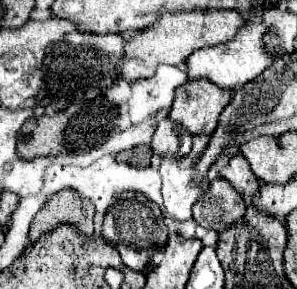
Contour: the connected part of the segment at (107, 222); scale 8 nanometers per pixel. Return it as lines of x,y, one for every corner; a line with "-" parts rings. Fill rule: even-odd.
119,192
105,218
103,218
103,226
101,226
101,236
111,242
111,246
119,252
121,262
131,268
131,270
139,270
143,272
145,266
151,262
151,256
155,250
161,250
163,244
167,244
167,226
161,220
161,210
155,202
151,202
145,194
141,192

